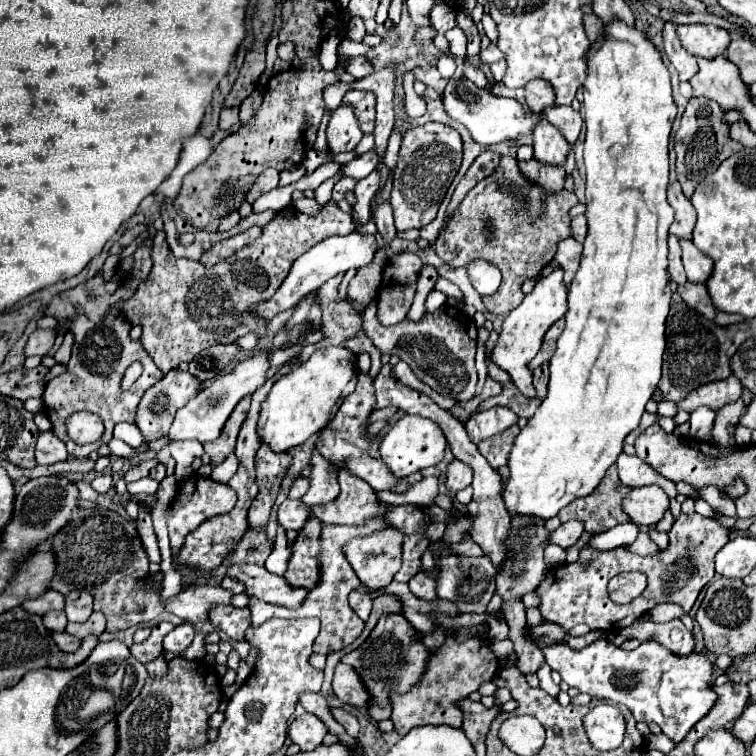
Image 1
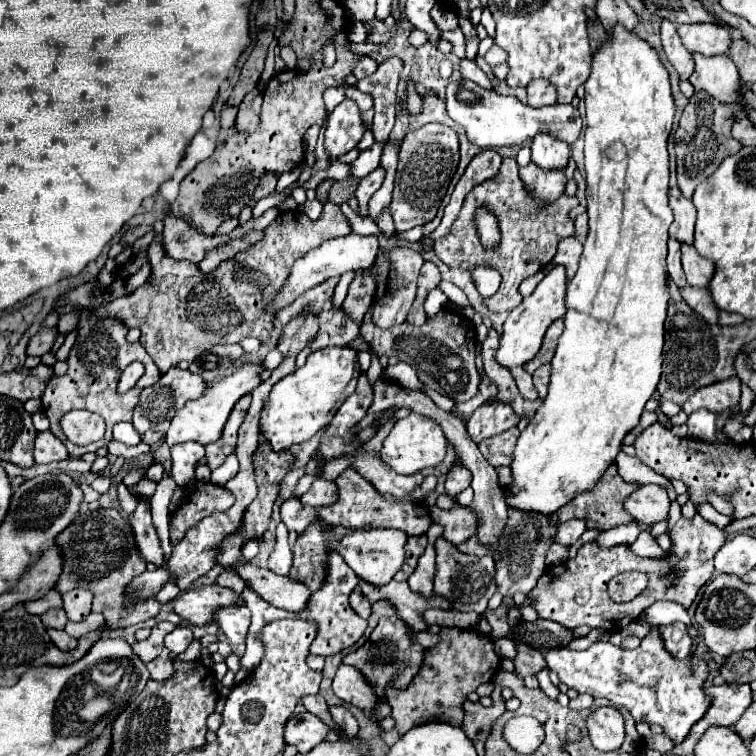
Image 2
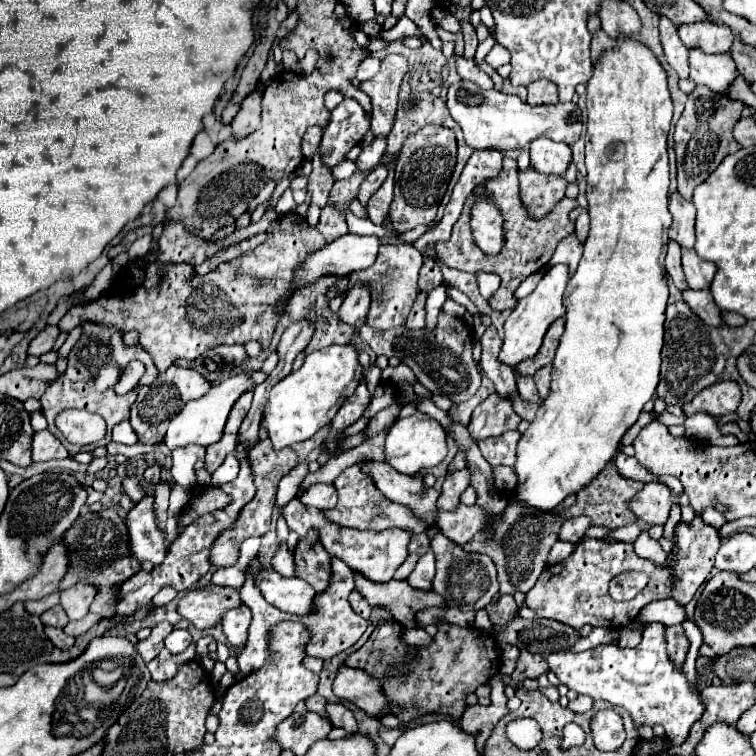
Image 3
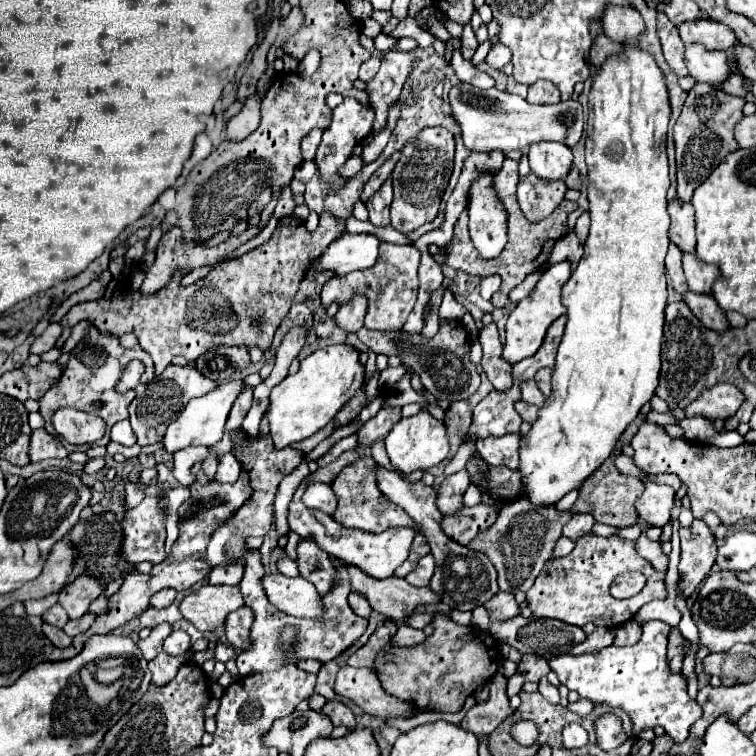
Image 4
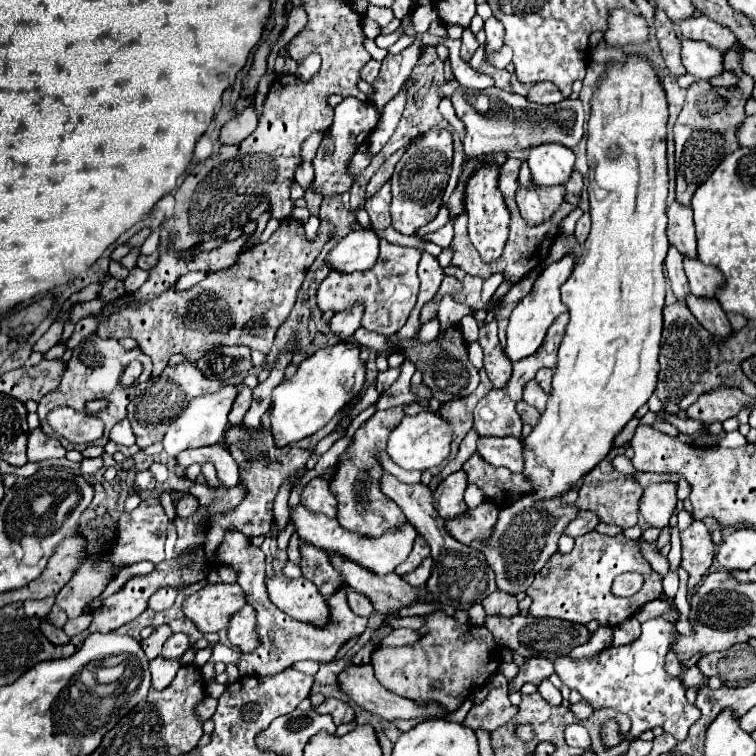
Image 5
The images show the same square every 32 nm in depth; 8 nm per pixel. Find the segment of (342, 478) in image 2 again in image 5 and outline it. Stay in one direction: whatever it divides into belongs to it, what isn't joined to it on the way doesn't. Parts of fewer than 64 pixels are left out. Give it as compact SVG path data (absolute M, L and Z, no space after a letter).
M408 404L376 412L356 430L356 434L352 436L352 444L342 452L338 460L338 468L330 480L330 492L338 500L338 522L348 532L360 532L362 536L376 538L382 536L388 528L394 528L406 520L404 512L380 492L380 472L386 470L382 468L378 458L380 452L386 452L388 436L392 428L396 428L396 424L400 424L400 420L404 418L406 406Z

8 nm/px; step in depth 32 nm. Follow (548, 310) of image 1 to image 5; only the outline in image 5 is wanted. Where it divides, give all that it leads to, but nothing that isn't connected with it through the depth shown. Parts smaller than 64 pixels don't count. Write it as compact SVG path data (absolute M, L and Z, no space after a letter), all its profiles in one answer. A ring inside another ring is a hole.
M564 254L564 258L560 258L558 262L552 262L550 266L546 266L542 270L542 274L538 276L538 280L534 282L532 290L528 296L524 296L516 308L510 314L510 322L508 322L508 344L506 344L506 356L510 360L520 360L526 358L530 354L534 354L540 346L542 340L546 336L546 330L550 328L550 324L564 312L568 312L568 306L562 302L560 298L560 286L568 280L568 276L572 274L574 268L574 254ZM528 382L528 384L524 386L524 400L526 400L530 406L538 408L538 412L544 412L544 406L546 406L546 402L548 402L548 394L546 394L536 382Z

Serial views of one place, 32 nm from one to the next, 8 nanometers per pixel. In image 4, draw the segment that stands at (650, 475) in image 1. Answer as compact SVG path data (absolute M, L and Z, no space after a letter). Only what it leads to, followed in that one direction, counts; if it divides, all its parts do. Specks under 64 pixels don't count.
M618 454L618 456L616 456L616 460L614 460L614 464L616 464L618 472L622 472L622 474L636 476L636 478L642 478L642 476L644 476L644 472L642 472L642 470L638 470L638 468L634 466L634 460L632 460L632 458L628 458L628 456L624 456L624 454Z

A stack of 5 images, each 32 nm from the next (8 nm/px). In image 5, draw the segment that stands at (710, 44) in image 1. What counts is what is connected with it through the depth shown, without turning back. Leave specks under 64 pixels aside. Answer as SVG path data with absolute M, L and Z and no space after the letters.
M696 14L696 16L692 16L692 20L682 20L678 26L680 26L680 34L684 38L704 40L722 52L732 48L738 42L730 28L726 28L714 20L708 20L708 16L704 16L704 14Z

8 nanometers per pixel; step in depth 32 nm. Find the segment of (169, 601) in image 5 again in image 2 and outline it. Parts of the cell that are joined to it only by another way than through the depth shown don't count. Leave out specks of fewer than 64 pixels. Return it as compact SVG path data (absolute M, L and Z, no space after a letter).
M168 582L158 594L156 594L156 600L160 602L160 604L168 604L170 600L174 600L176 596L178 596L178 588L176 588L176 584L172 584L172 582Z

